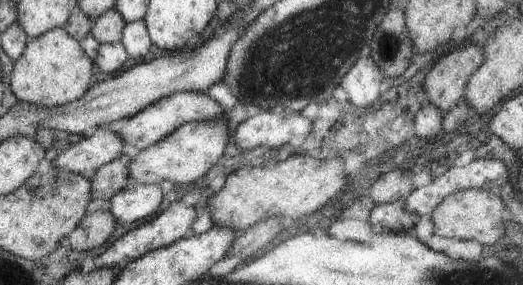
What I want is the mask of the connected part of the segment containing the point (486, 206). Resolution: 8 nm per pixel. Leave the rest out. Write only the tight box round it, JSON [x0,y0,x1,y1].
[428,188,503,248]

